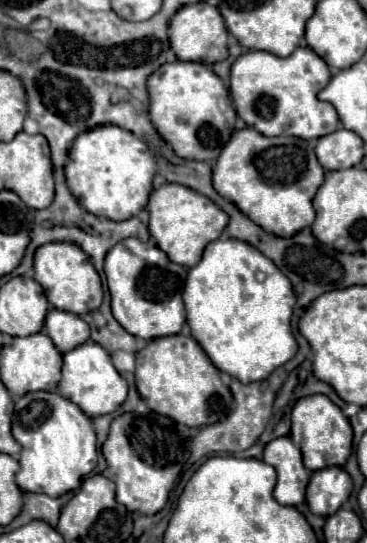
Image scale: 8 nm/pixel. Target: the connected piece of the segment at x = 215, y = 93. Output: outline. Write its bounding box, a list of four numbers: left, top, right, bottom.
[148,61,236,161]

